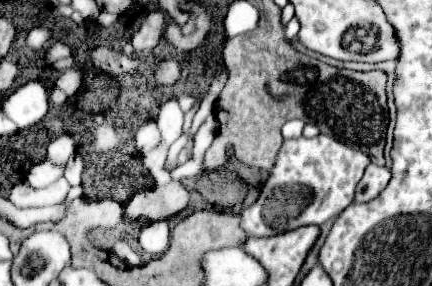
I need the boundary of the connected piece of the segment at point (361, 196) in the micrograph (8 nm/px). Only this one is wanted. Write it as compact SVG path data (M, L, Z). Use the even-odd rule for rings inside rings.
M369 164L365 168L365 174L357 186L355 192L355 202L369 202L375 196L379 196L383 192L383 188L389 184L391 180L391 172L387 168L381 168L377 164Z

